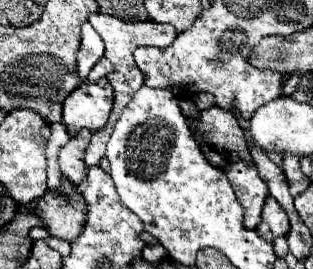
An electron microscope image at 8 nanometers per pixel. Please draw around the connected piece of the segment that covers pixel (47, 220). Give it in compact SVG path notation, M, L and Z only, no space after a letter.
M61 176L61 188L65 188L65 190L63 192L47 190L45 196L41 196L41 200L35 202L33 210L37 212L37 216L41 220L41 228L45 228L49 232L49 236L71 242L81 234L81 228L85 228L85 200L81 200L81 192L73 190L77 186L71 180L65 180L63 176Z

